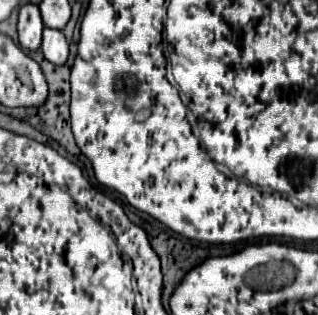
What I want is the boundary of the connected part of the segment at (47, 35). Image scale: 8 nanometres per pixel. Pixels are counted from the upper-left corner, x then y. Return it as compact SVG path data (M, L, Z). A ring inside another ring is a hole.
M45 27L43 29L41 51L43 51L45 59L51 61L53 65L63 65L67 61L67 55L69 55L69 45L67 45L67 39L65 39L63 31Z

